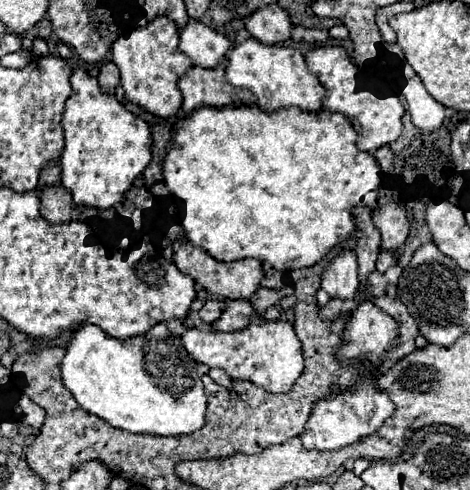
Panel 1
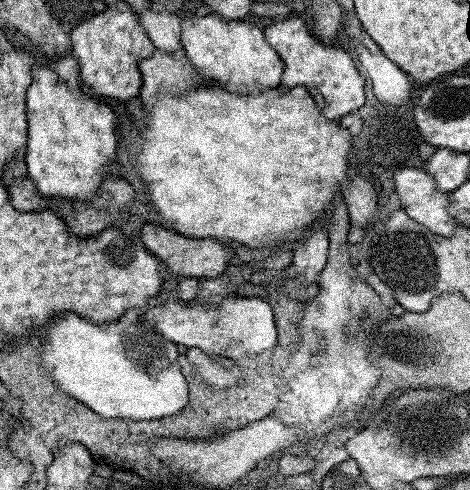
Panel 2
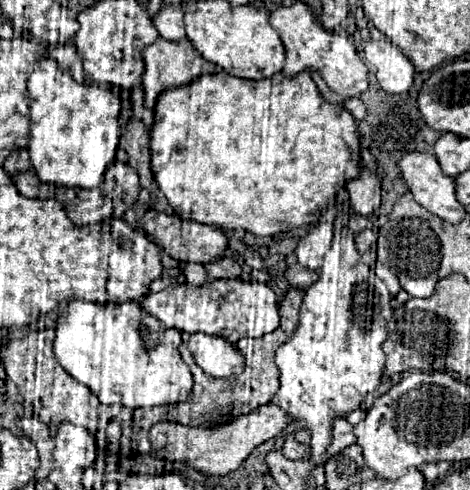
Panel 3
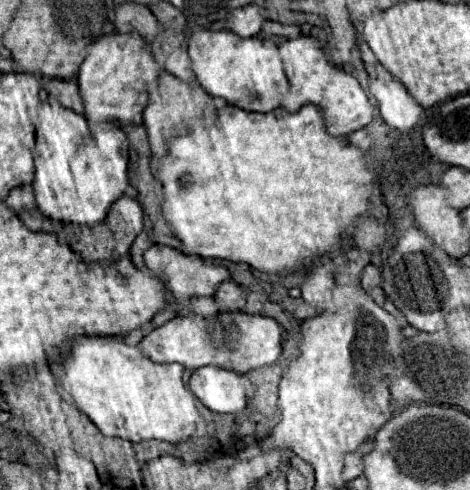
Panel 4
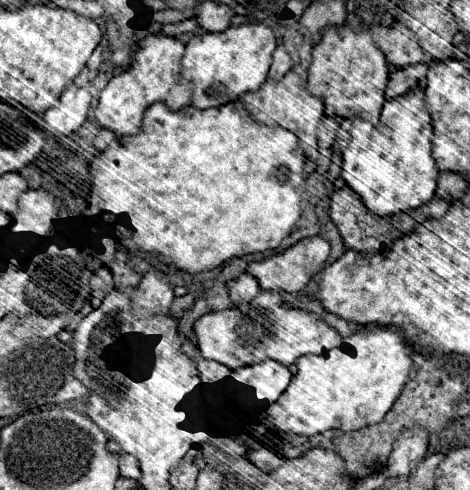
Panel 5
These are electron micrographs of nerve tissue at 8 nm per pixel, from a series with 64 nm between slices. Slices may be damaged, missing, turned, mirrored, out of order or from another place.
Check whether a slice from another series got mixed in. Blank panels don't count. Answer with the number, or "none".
none

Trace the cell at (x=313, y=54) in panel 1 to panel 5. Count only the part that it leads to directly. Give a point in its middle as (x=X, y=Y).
(x=155, y=71)

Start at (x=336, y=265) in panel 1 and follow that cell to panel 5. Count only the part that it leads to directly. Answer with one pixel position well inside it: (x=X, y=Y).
(x=151, y=297)

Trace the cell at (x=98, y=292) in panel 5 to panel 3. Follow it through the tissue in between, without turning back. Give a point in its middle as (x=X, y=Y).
(x=366, y=240)

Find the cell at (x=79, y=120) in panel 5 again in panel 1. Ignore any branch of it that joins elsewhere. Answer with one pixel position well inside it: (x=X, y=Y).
(x=427, y=114)

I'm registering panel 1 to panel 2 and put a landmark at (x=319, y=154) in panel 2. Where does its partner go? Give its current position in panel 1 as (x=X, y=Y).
(x=353, y=182)

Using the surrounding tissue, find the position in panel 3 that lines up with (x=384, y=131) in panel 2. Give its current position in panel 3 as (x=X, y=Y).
(x=386, y=116)

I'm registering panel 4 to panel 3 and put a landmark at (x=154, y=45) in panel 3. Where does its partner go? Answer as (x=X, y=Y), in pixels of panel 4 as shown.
(x=158, y=79)

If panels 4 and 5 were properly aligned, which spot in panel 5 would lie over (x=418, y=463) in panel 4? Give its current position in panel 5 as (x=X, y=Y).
(x=65, y=467)

